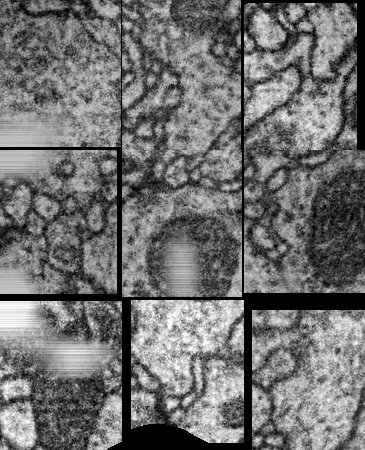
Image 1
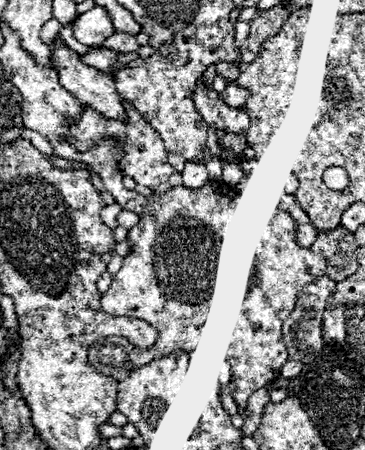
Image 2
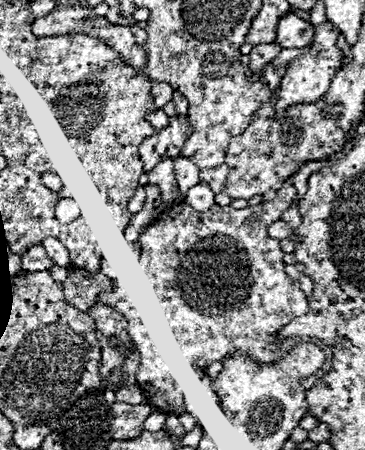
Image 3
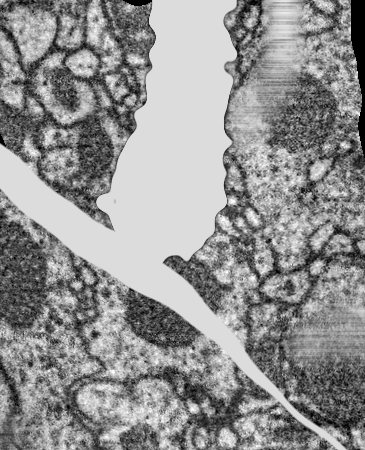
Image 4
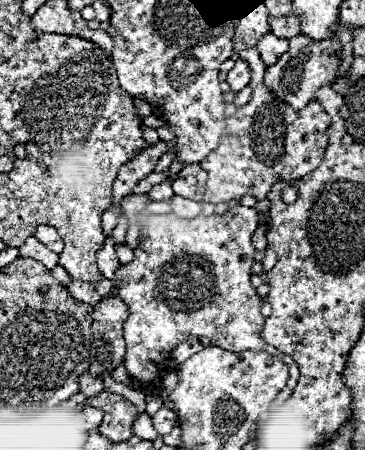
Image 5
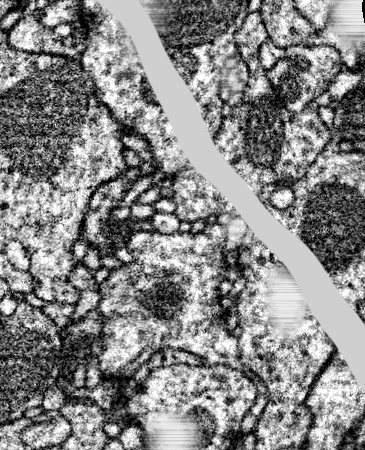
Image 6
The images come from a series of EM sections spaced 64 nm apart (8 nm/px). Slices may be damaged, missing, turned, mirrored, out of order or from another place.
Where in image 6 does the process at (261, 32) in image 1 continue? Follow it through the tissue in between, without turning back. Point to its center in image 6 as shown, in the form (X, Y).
(268, 55)

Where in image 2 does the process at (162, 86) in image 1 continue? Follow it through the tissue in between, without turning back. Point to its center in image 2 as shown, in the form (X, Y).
(212, 110)

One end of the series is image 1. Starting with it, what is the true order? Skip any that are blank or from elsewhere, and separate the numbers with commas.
1, 2, 3, 4, 5, 6

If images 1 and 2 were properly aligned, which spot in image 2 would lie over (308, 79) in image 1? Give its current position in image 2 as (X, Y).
(55, 75)

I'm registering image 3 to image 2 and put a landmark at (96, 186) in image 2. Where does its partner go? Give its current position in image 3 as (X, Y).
(301, 192)

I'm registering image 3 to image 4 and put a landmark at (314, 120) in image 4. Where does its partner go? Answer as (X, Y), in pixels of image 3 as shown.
(70, 118)

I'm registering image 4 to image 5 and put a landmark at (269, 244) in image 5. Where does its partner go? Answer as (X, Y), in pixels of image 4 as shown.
(79, 282)

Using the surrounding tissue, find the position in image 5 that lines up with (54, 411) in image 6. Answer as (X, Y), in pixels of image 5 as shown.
(87, 398)

